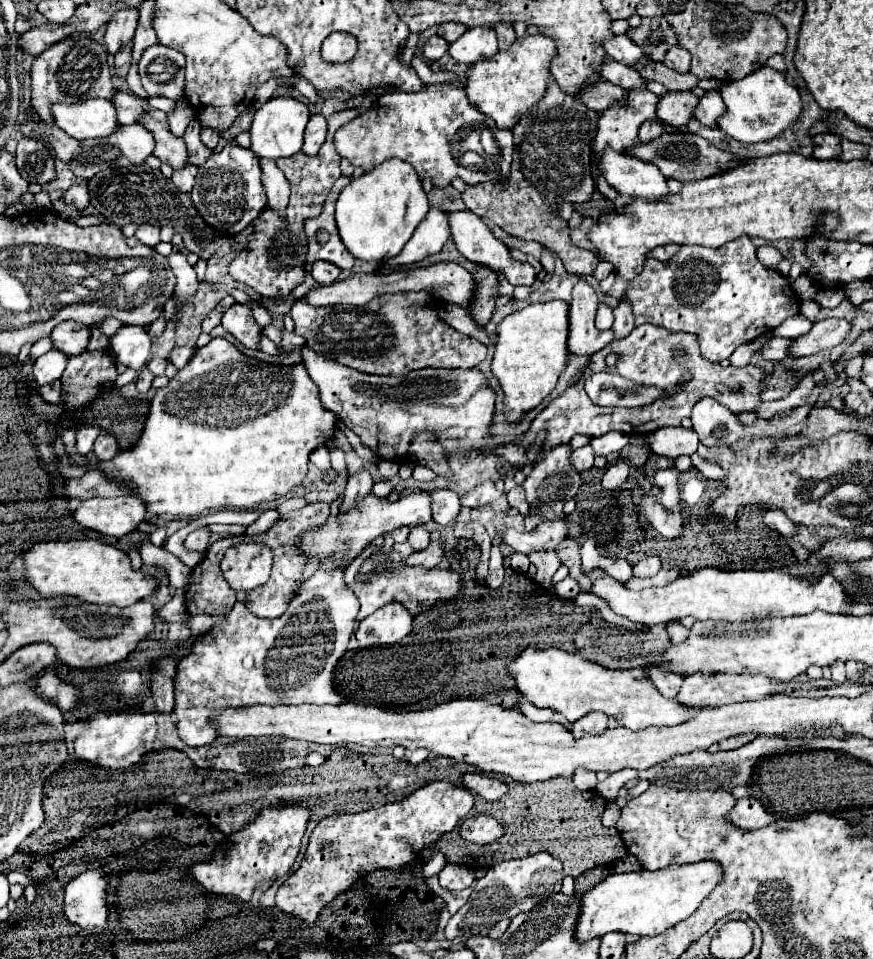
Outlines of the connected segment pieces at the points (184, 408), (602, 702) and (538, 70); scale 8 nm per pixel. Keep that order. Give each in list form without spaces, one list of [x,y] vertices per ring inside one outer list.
[[[212,338],[210,344],[206,344],[204,348],[198,348],[194,352],[194,356],[190,358],[188,366],[178,370],[176,378],[170,380],[170,384],[166,388],[160,388],[150,404],[150,416],[148,416],[148,426],[144,428],[144,434],[140,438],[140,442],[128,450],[128,454],[118,454],[112,462],[98,462],[98,468],[104,470],[110,478],[122,478],[124,482],[136,486],[140,490],[140,498],[146,502],[148,506],[148,518],[150,520],[154,514],[180,514],[186,518],[194,518],[202,512],[210,512],[210,510],[222,510],[222,508],[230,508],[230,510],[252,510],[262,502],[270,502],[270,500],[278,500],[282,496],[286,496],[292,488],[300,486],[306,478],[308,472],[308,460],[310,454],[318,448],[318,446],[330,446],[330,440],[334,440],[334,434],[338,430],[338,418],[336,414],[332,414],[330,410],[324,410],[320,406],[320,398],[318,398],[318,390],[316,384],[308,378],[306,366],[304,362],[292,364],[292,366],[284,366],[284,364],[270,364],[270,362],[262,362],[262,360],[252,360],[248,358],[244,352],[240,352],[238,348],[234,348],[232,342],[228,342],[226,338]]]
[[[526,648],[516,662],[508,666],[516,680],[516,688],[528,702],[538,708],[552,708],[564,714],[570,722],[582,718],[588,712],[604,712],[618,718],[620,726],[640,730],[644,726],[674,726],[696,718],[700,708],[680,704],[676,698],[666,698],[658,692],[654,682],[644,674],[642,668],[632,670],[610,670],[594,664],[580,654],[566,654],[562,650],[534,650]]]
[[[524,34],[514,42],[512,48],[500,50],[492,62],[480,62],[480,66],[470,66],[466,72],[466,96],[478,106],[486,116],[494,118],[500,128],[512,128],[524,112],[544,98],[550,82],[550,64],[556,56],[556,42],[542,34]]]

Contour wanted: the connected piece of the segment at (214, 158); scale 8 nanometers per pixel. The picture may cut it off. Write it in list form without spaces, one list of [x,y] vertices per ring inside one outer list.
[[[234,140],[228,142],[222,152],[214,152],[198,170],[192,188],[192,202],[196,202],[200,216],[216,230],[240,234],[267,205],[258,156],[250,148],[238,146]]]

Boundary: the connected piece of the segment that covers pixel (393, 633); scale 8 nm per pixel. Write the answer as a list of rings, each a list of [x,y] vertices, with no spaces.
[[[386,604],[366,616],[356,632],[362,648],[376,644],[396,644],[412,630],[412,614],[400,604]]]

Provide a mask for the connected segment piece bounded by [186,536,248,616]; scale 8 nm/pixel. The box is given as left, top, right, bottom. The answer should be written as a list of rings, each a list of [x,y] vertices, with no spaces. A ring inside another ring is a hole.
[[[247,536],[220,538],[208,546],[204,560],[192,568],[190,584],[186,586],[186,610],[190,614],[226,614],[236,602],[234,588],[226,582],[220,570],[224,552],[238,544],[248,542]]]

